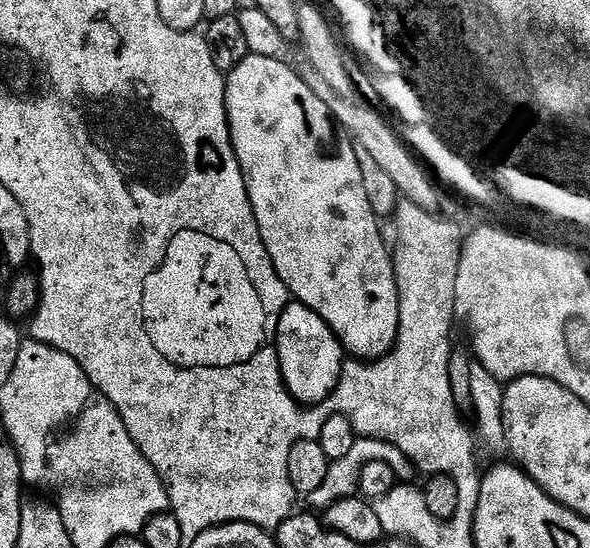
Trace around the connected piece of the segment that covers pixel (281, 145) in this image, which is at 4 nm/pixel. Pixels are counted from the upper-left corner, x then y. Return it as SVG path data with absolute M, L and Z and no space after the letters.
M251 53L234 71L228 72L225 100L227 101L231 141L235 149L235 157L243 169L251 209L255 213L255 221L259 225L261 240L267 247L267 253L270 254L271 261L274 262L283 285L296 302L307 305L315 313L319 313L319 317L323 317L323 321L327 321L327 325L337 335L337 340L340 341L350 356L356 357L358 360L383 358L396 345L400 323L400 295L393 268L391 247L388 242L385 244L385 239L381 236L381 227L373 220L373 203L369 200L371 188L363 183L362 170L359 169L359 160L355 155L352 142L345 138L346 140L337 139L333 143L335 120L330 115L328 106L323 101L319 101L319 97L304 84L304 81L289 63L288 65L280 63L279 60L272 59L269 55Z

